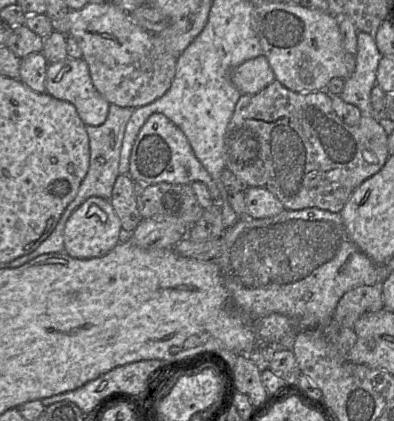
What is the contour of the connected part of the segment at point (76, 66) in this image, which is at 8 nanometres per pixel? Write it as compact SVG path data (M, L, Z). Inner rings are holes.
M68 56L62 61L49 63L46 71L46 93L72 103L85 125L98 126L107 118L110 103L94 87L88 64L82 58Z

